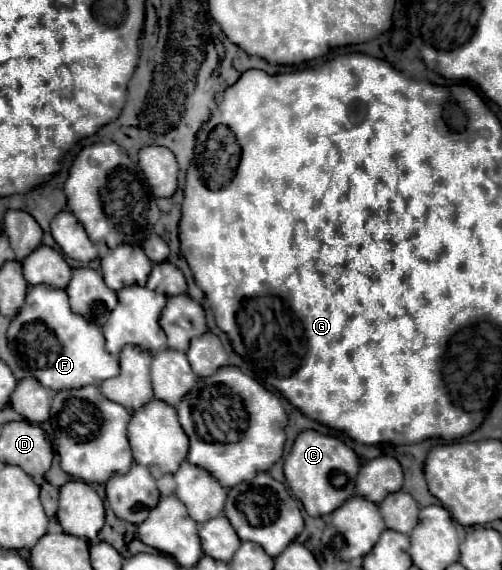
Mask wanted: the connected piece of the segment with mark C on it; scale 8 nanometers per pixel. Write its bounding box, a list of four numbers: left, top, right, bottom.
[285,430,361,518]

